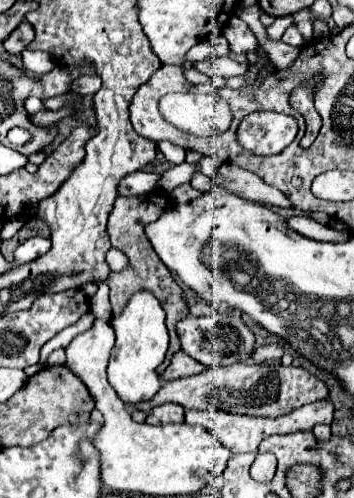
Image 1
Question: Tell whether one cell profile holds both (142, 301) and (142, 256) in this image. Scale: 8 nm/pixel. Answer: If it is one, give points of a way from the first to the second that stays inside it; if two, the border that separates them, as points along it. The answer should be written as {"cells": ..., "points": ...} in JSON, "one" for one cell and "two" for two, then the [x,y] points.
{"cells":"two","points":[[112,318],[118,318],[121,315],[133,294],[146,290],[151,292],[161,303],[166,314],[167,328]]}

